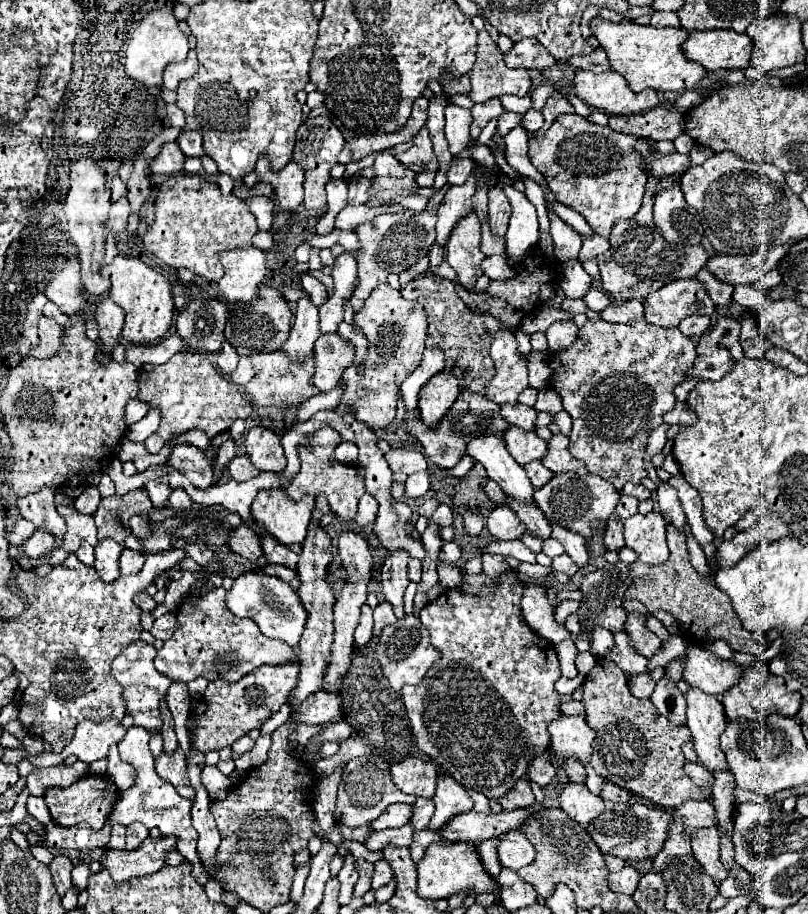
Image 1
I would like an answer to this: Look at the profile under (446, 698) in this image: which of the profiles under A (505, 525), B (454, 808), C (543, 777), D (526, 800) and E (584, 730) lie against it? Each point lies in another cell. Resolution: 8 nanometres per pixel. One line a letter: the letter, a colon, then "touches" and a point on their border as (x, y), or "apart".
A: apart
B: touches (458, 783)
C: touches (532, 761)
D: touches (512, 787)
E: touches (549, 732)

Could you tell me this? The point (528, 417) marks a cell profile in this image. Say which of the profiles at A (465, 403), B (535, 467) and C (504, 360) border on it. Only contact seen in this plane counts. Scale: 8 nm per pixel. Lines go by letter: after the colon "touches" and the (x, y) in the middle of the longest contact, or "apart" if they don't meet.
A: touches (503, 417)
B: apart
C: touches (509, 403)

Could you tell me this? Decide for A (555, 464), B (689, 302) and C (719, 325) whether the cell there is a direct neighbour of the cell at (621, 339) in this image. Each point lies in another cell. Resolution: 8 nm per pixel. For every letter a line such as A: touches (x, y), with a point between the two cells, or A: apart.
A: touches (576, 457)
B: touches (659, 325)
C: touches (693, 362)

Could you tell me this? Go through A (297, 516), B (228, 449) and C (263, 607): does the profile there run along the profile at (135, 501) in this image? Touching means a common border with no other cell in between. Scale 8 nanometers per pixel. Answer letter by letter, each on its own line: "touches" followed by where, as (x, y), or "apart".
A: apart
B: apart
C: apart

